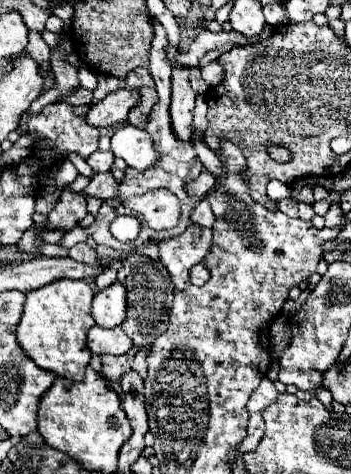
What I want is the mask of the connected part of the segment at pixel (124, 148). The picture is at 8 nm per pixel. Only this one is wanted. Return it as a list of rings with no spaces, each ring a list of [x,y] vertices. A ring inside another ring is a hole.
[[[122,125],[112,135],[112,153],[122,157],[130,167],[146,169],[154,163],[156,151],[152,147],[150,133],[146,129],[138,129],[134,125]]]

